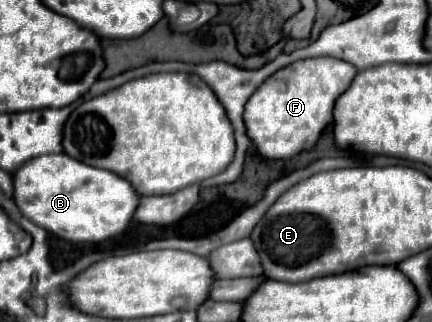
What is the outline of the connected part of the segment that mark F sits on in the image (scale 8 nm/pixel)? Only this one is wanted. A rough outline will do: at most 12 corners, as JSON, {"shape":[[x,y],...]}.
{"shape":[[296,61],[248,99],[264,159],[316,145],[356,67]]}

